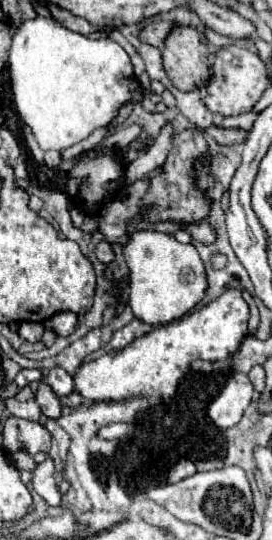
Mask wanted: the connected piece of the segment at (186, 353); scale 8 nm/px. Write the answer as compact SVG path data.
M227 290L215 302L203 306L181 320L161 326L123 350L103 354L91 362L81 364L81 368L73 374L75 392L79 392L85 400L121 400L129 396L153 396L157 394L163 400L173 398L179 380L189 370L189 364L197 358L203 360L223 360L237 352L243 338L249 334L247 330L249 308L241 298L239 290Z

